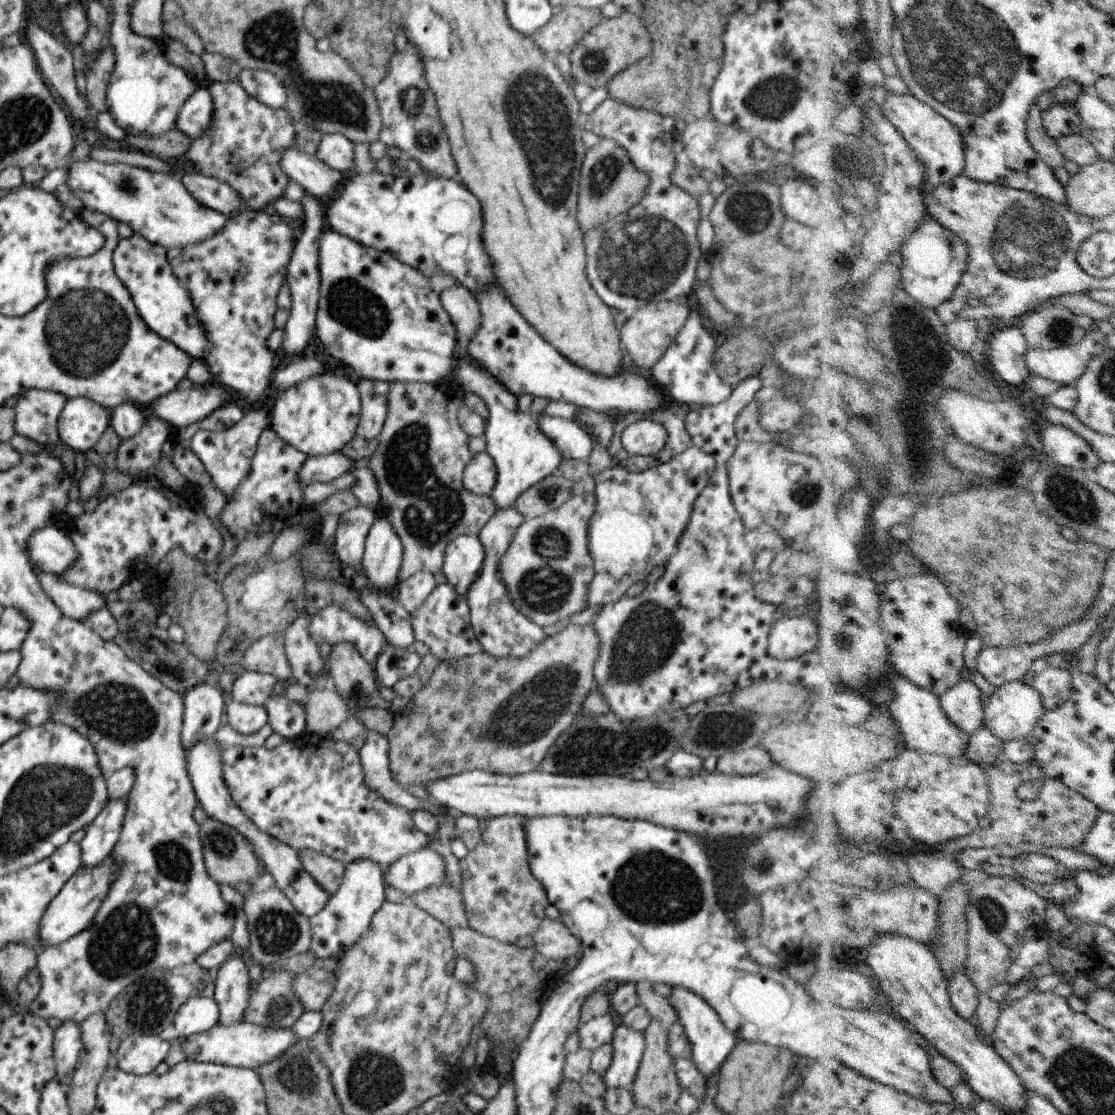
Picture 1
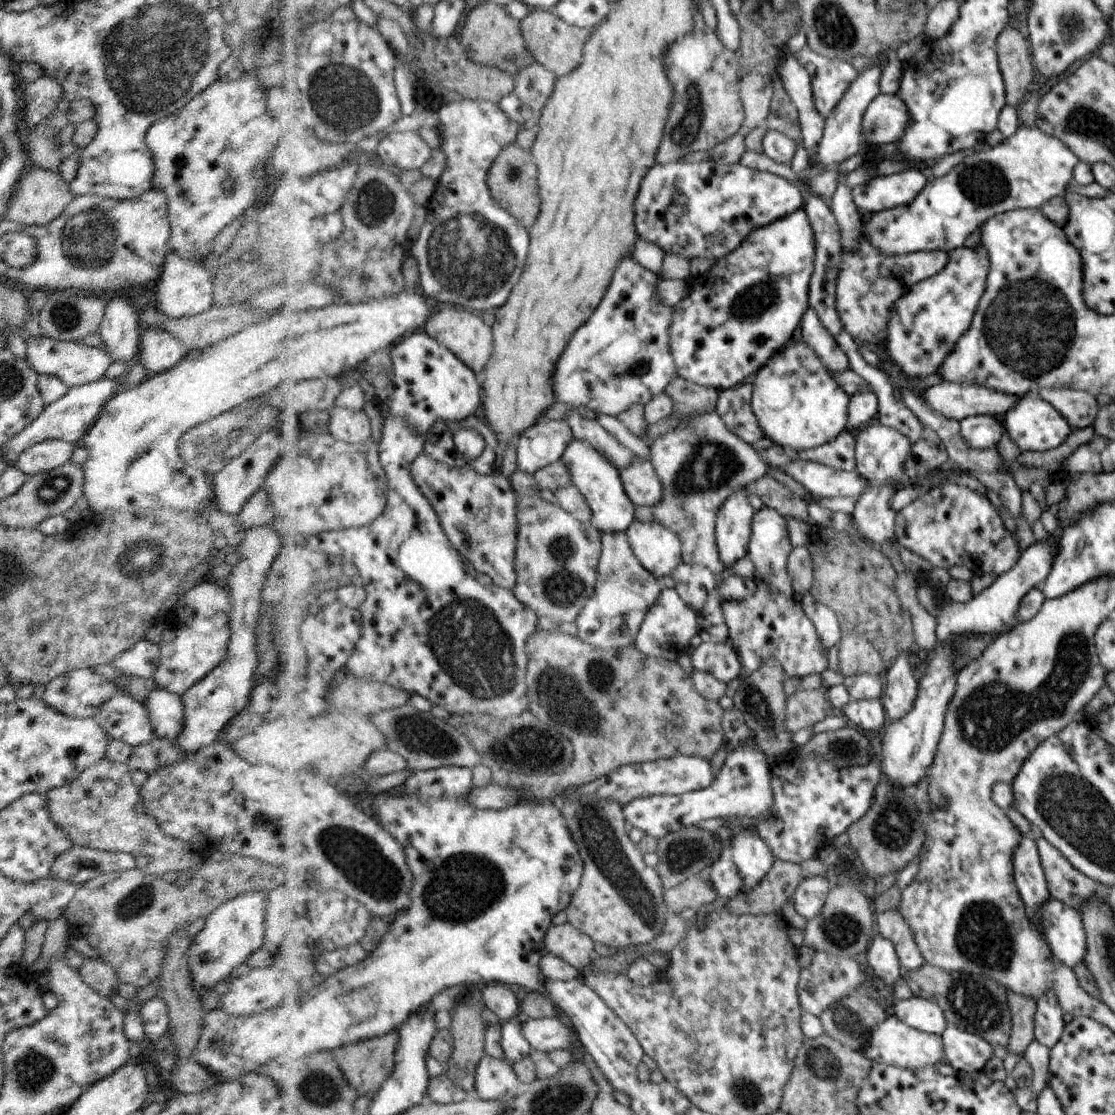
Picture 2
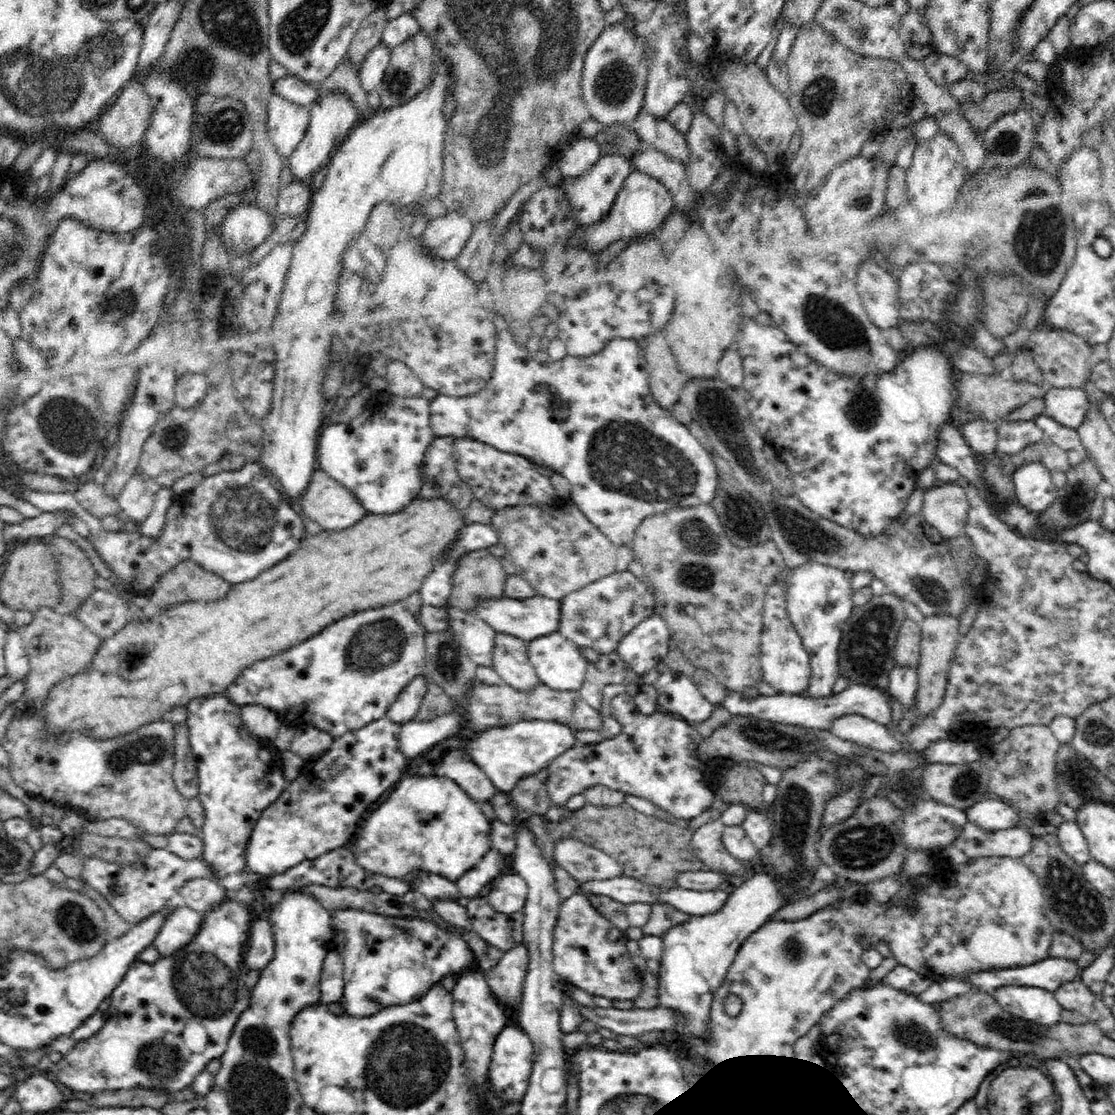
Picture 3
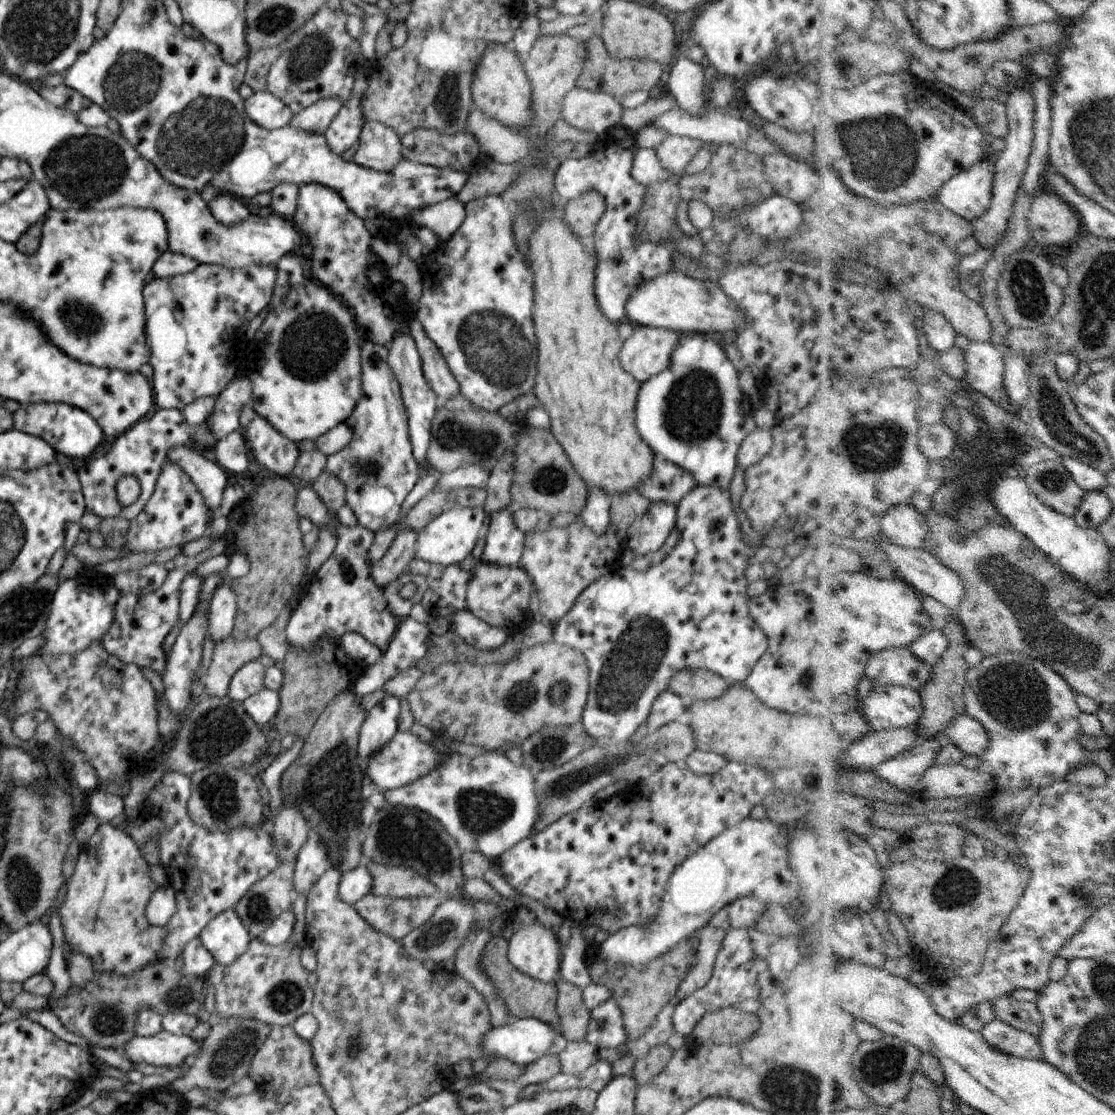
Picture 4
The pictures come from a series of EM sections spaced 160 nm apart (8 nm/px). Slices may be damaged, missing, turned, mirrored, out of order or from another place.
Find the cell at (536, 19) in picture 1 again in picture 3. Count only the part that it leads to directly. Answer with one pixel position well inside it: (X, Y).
(18, 667)

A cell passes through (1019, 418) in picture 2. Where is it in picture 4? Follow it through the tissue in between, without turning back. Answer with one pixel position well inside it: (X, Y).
(73, 433)

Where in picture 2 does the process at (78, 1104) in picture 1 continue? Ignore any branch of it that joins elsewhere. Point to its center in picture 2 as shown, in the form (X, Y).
(1022, 1010)

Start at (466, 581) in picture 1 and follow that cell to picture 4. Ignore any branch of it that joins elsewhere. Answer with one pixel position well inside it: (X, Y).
(448, 540)

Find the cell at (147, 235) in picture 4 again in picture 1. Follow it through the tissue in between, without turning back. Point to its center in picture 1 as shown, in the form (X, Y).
(87, 339)

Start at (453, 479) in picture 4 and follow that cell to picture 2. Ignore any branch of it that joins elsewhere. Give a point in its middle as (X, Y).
(584, 429)

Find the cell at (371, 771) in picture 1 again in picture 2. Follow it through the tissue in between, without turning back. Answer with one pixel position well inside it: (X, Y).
(742, 788)

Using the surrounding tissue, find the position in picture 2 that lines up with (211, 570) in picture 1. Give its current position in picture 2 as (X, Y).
(903, 570)

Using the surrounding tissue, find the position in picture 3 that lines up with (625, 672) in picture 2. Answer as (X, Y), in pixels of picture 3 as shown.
(682, 605)

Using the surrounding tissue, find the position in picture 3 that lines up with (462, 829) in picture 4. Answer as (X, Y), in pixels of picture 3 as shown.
(841, 605)

